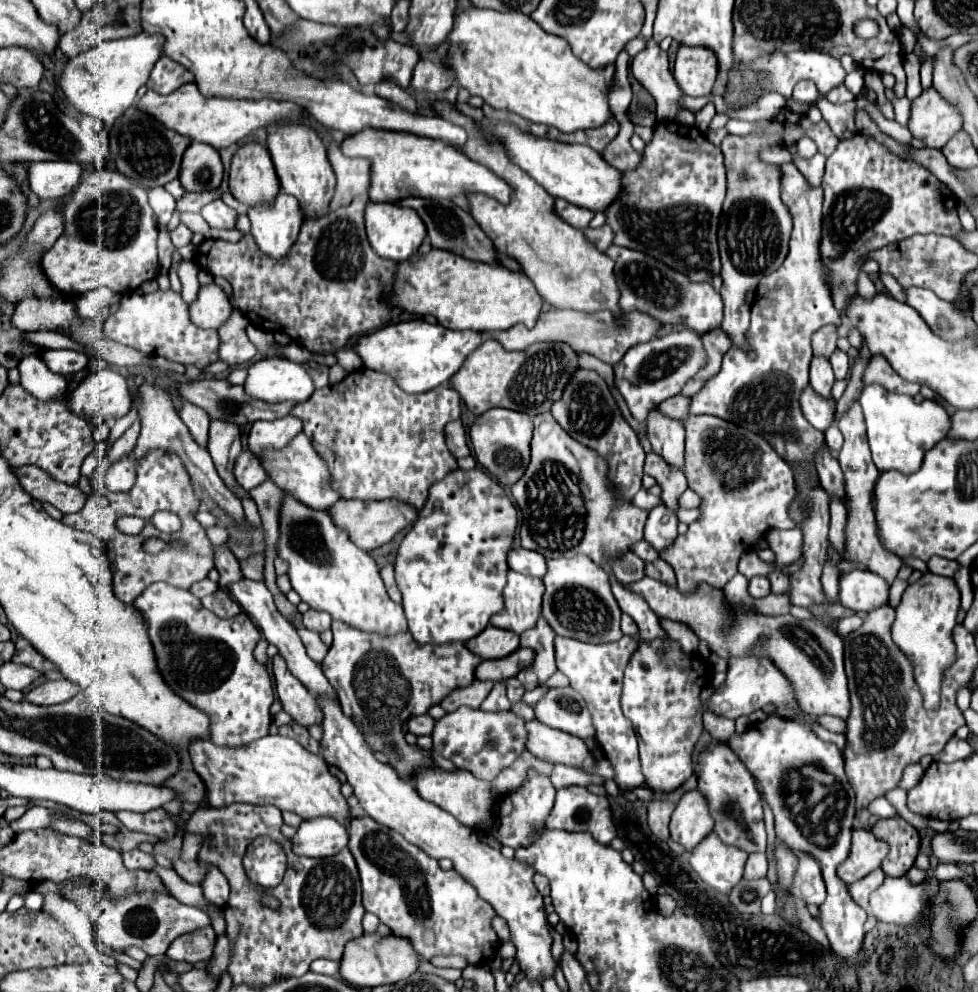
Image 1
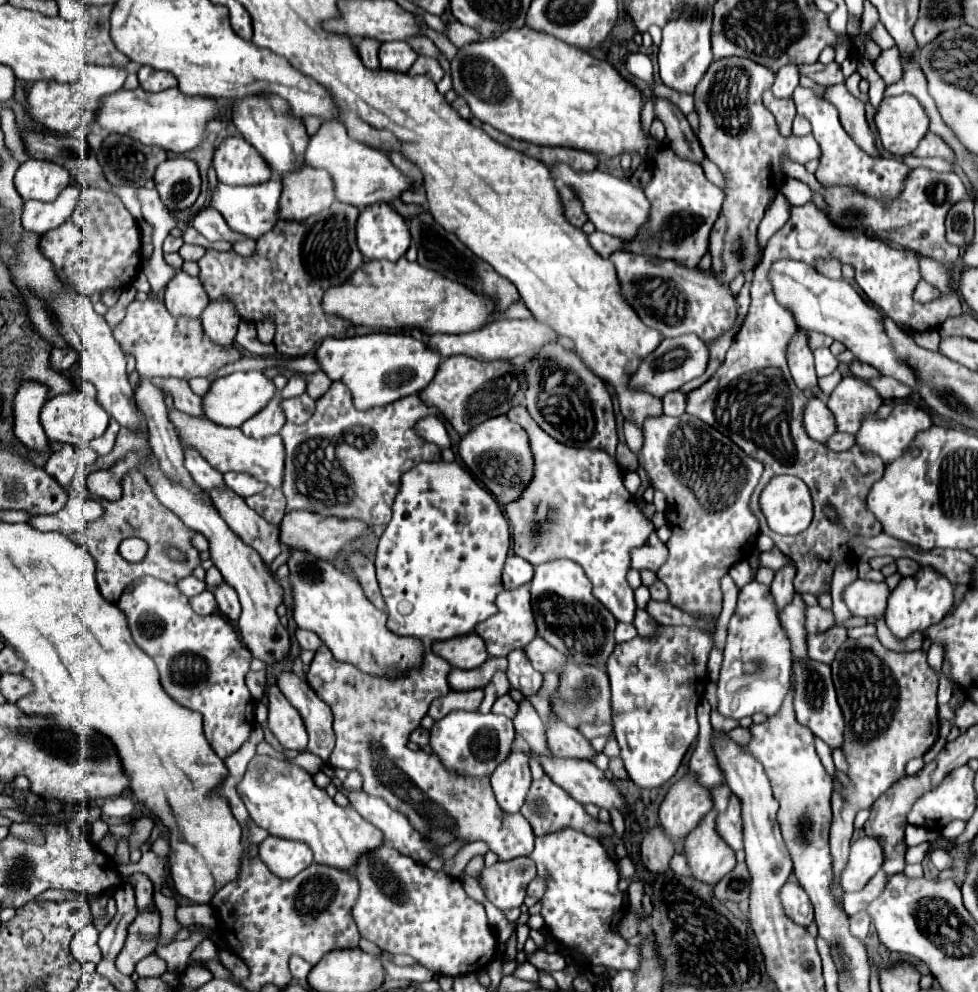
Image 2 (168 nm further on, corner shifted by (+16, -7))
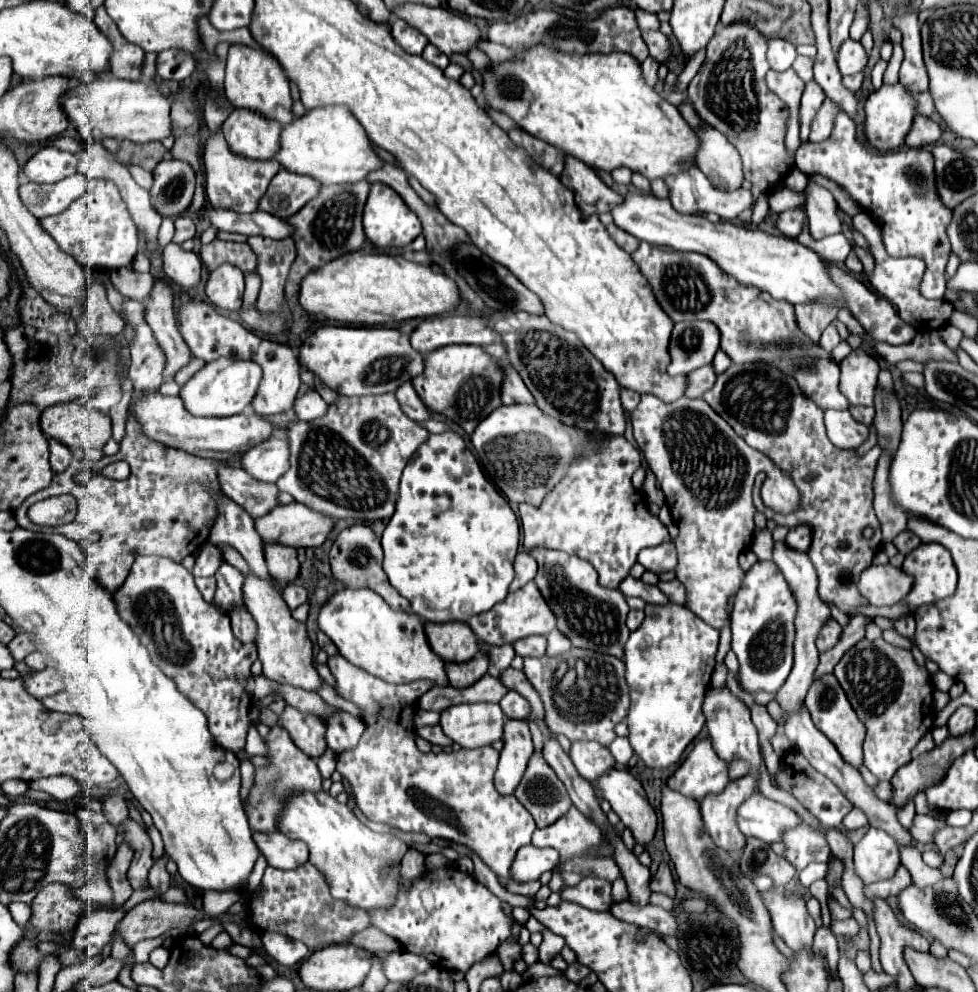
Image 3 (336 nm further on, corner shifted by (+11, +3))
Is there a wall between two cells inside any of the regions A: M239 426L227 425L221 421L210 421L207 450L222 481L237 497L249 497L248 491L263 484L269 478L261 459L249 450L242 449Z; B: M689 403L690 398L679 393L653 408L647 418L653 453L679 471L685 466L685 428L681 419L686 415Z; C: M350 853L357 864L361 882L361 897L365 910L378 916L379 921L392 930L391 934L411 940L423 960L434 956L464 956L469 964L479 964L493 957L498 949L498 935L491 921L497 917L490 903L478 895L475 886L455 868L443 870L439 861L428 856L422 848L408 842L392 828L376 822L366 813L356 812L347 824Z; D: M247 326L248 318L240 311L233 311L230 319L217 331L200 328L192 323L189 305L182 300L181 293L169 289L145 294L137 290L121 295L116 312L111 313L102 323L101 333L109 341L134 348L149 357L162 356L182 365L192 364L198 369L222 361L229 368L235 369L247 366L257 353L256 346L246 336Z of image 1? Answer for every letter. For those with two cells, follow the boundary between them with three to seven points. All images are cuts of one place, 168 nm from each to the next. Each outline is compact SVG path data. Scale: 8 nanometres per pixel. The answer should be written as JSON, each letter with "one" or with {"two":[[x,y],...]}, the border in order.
{"A":{"two":[[241,448],[233,461],[232,477],[247,491]]},"B":{"two":[[657,408],[664,416],[680,420]]},"C":"one","D":{"two":[[217,331],[218,346],[216,353],[219,360]]}}

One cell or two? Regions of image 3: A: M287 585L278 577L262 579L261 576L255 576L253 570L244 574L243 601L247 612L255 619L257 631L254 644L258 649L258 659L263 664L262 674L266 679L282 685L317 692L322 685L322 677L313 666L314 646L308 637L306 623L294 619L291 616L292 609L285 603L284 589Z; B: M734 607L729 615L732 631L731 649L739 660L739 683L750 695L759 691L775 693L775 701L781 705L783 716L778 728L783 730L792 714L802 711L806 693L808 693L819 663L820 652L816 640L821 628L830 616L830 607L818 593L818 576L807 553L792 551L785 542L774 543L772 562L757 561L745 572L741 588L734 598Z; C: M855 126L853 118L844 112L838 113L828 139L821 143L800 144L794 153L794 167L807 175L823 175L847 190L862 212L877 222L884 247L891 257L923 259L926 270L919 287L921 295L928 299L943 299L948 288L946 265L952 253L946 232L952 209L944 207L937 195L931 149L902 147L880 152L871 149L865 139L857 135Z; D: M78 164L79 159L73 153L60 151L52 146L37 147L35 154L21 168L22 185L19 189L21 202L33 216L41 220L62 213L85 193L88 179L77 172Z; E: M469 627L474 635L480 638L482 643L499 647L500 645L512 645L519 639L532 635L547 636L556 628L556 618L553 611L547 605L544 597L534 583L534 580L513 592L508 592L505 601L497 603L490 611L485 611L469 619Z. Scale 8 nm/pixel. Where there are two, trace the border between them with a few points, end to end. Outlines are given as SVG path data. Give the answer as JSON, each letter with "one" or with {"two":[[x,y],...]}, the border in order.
{"A":"one","B":{"two":[[772,561],[784,577],[797,608],[793,620],[795,634],[792,666],[776,694]]},"C":"one","D":{"two":[[77,173],[75,172],[52,183],[22,181]]},"E":"one"}

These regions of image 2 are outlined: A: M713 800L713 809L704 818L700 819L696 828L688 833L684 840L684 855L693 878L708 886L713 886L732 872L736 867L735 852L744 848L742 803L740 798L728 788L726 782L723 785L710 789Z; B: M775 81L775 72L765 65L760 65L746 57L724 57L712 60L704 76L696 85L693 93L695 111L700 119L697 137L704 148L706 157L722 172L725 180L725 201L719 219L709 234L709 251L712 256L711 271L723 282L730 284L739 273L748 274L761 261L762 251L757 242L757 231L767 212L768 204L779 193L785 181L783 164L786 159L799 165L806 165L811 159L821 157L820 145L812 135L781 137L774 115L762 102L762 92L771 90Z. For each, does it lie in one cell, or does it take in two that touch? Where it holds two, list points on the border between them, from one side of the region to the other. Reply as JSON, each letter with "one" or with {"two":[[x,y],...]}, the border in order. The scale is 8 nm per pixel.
{"A":{"two":[[713,808],[716,812],[715,829],[720,838],[734,852]]},"B":"one"}

